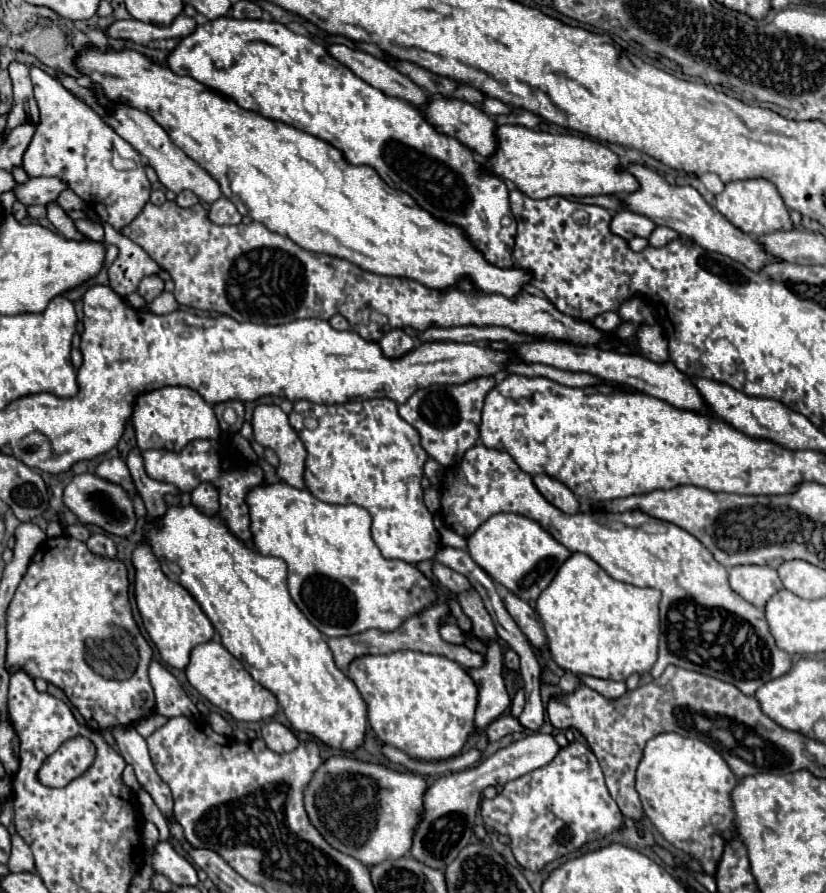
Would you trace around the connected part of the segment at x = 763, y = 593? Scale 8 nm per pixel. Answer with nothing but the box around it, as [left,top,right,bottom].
[728,565,782,607]

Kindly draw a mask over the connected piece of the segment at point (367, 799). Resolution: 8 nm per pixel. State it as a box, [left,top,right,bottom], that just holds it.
[304,755,426,867]

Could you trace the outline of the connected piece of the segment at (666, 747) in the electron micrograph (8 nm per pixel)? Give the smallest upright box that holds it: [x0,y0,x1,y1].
[636,733,736,877]

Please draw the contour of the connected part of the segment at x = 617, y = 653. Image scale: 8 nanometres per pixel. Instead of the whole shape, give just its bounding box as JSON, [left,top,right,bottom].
[536,553,660,681]

